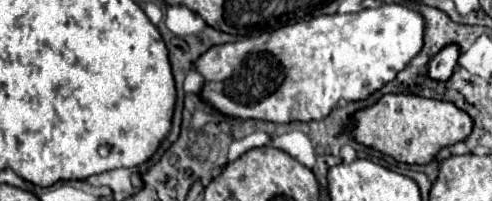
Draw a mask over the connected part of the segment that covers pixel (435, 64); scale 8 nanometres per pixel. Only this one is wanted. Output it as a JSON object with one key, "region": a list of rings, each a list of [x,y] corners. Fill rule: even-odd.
{"region":[[[451,43],[451,47],[443,47],[429,61],[429,77],[437,79],[437,81],[447,81],[453,75],[455,67],[457,67],[459,55],[461,55],[461,49],[455,47],[453,43]]]}

